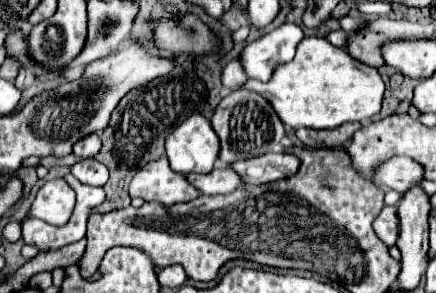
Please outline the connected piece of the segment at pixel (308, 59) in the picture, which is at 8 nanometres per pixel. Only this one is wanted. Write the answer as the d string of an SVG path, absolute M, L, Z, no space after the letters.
M304 37L296 47L296 57L284 65L278 65L268 83L248 81L248 89L262 93L278 113L280 121L292 129L310 127L310 129L334 129L348 121L366 121L380 111L384 97L384 81L378 69L354 59L346 49L334 47L326 37Z

